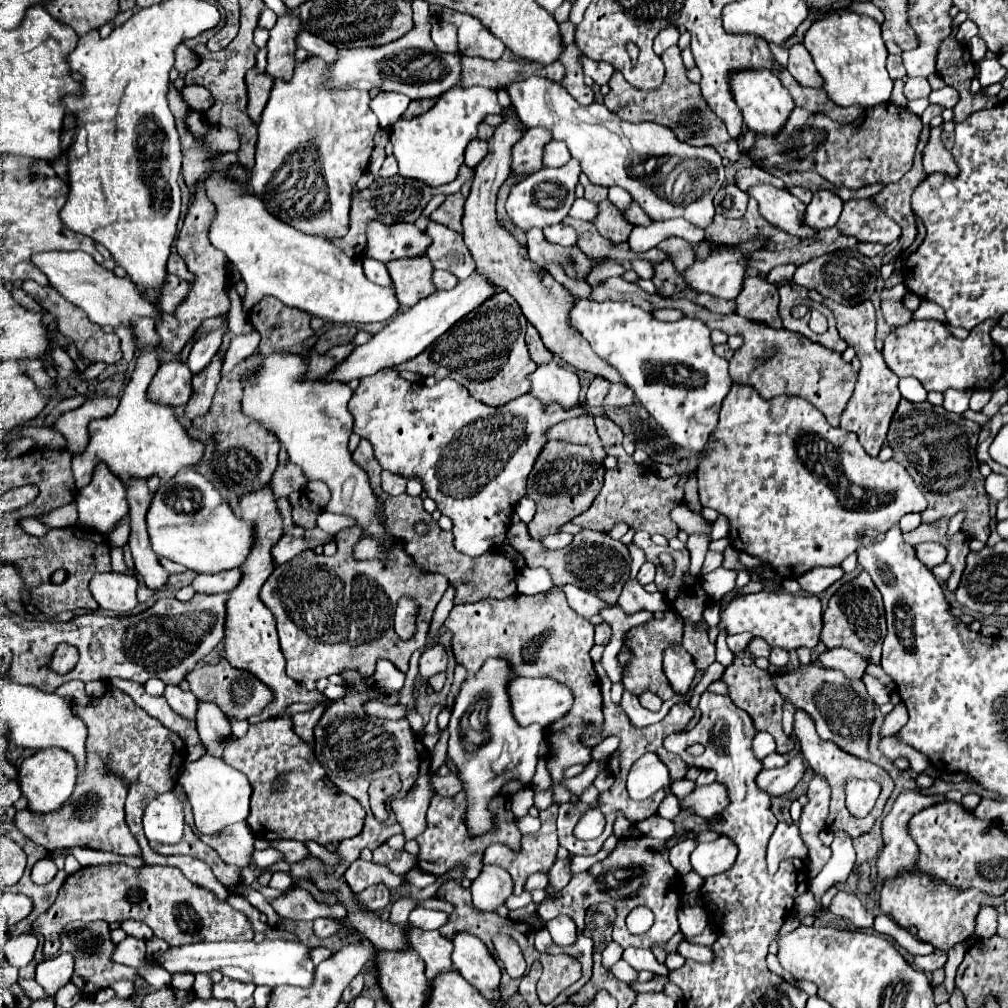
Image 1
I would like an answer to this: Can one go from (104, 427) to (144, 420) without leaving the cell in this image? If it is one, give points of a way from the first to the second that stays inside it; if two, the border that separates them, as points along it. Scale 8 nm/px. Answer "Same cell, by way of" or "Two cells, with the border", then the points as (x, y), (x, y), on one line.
Same cell, by way of (124, 425)

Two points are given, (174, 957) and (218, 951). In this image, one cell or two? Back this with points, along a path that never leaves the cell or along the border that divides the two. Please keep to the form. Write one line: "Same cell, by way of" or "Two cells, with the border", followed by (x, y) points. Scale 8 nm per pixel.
Same cell, by way of (196, 951)

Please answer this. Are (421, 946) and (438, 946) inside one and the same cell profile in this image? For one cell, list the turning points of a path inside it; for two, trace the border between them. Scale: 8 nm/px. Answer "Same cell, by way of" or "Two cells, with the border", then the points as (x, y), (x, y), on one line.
Same cell, by way of (429, 947)

